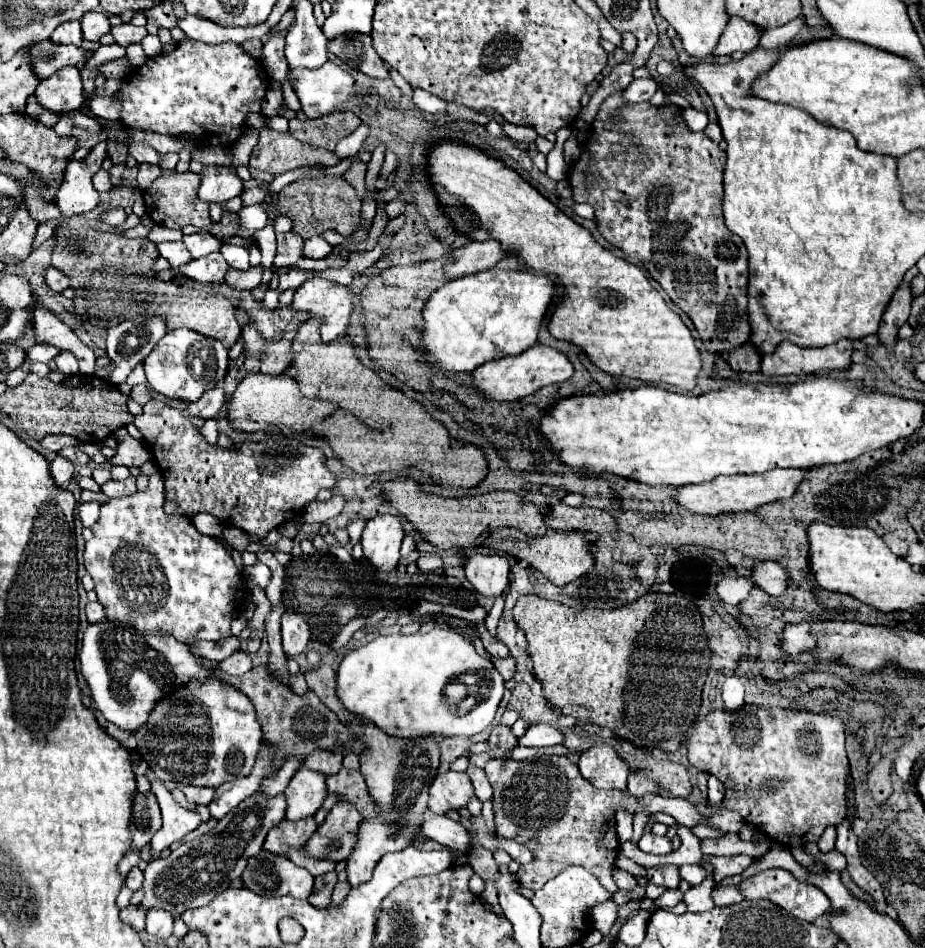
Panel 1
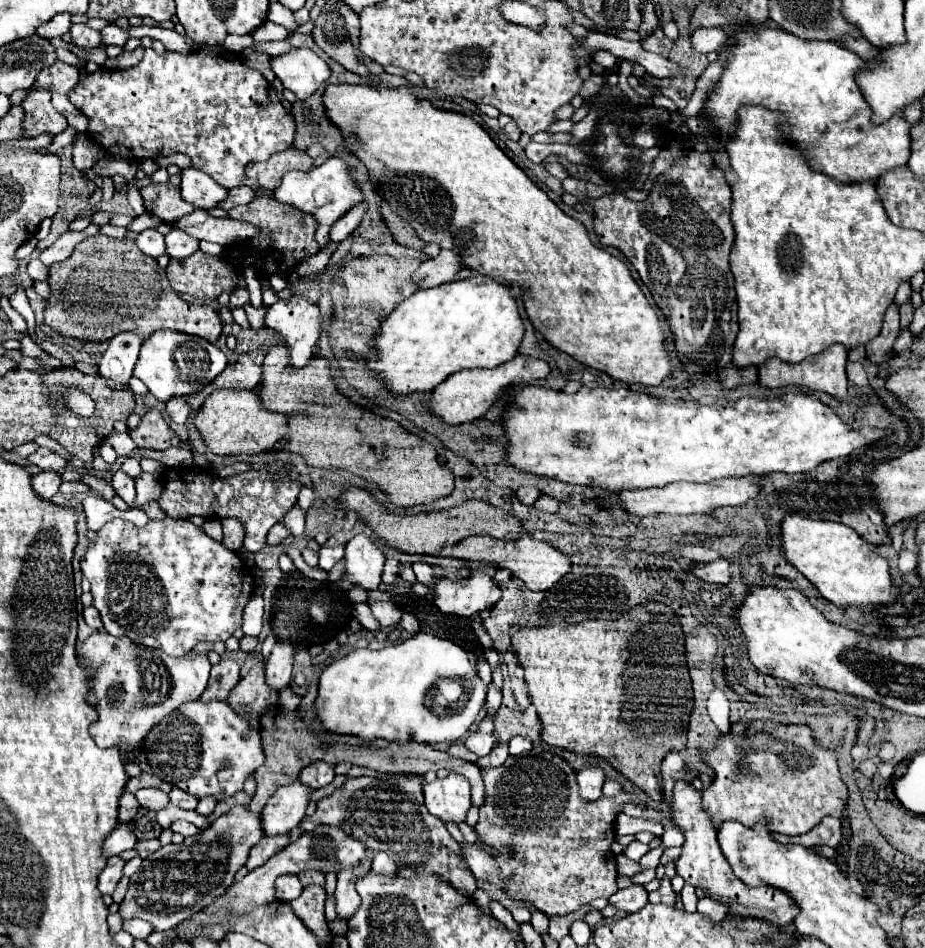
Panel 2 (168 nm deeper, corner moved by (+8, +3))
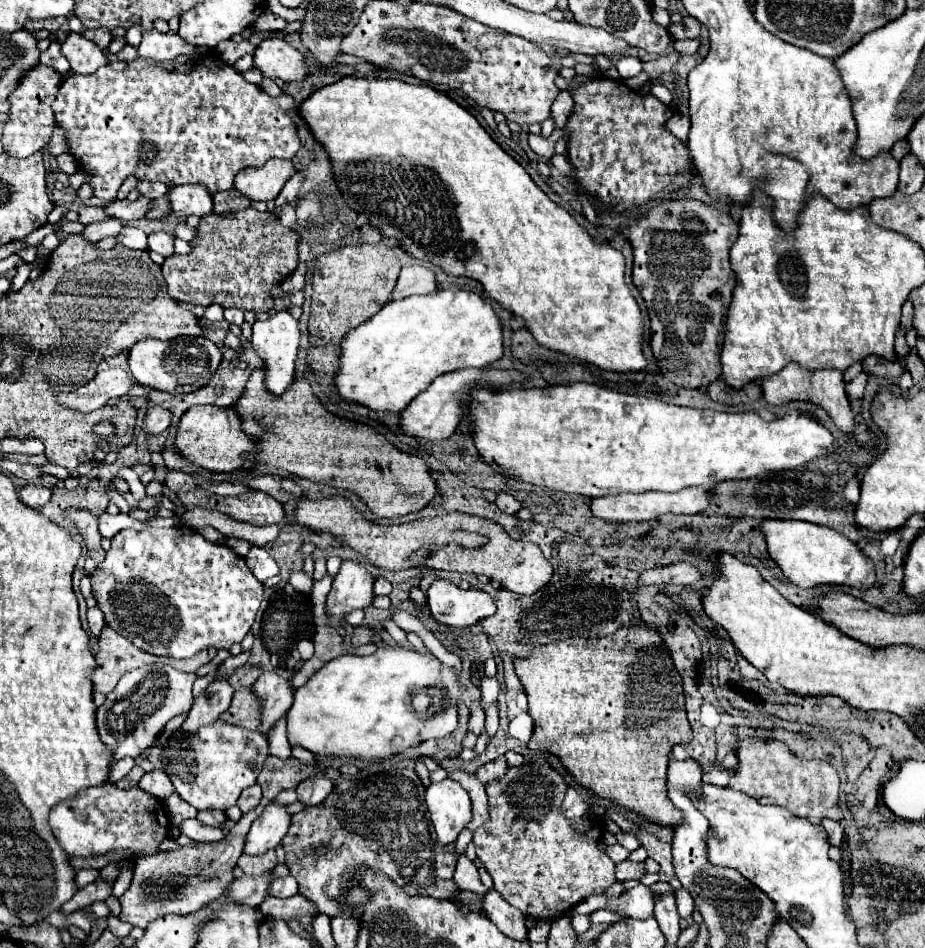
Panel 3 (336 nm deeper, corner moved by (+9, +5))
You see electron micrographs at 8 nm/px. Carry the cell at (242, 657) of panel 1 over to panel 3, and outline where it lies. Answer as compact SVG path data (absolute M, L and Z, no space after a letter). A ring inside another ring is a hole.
M226 678L212 680L208 684L208 688L198 698L194 698L192 710L188 712L188 718L184 720L182 730L188 730L190 734L194 734L200 726L216 722L220 718L220 714L224 710L228 710L232 694L234 694L234 690Z

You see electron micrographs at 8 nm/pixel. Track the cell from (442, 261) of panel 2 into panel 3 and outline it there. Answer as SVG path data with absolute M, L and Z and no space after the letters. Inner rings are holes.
M408 266L408 268L402 268L392 298L402 300L402 298L408 298L408 296L414 296L414 294L430 294L436 288L438 288L436 274L430 268Z

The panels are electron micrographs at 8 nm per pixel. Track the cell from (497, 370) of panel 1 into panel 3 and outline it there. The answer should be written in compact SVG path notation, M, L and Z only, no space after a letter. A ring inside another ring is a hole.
M464 368L448 372L440 378L436 378L424 394L418 394L414 402L408 404L408 408L402 412L400 426L406 434L426 438L426 440L442 440L450 438L456 432L456 426L462 420L462 402L468 398L472 388L482 386L508 386L512 382L524 382L528 376L518 370L494 370L494 368Z

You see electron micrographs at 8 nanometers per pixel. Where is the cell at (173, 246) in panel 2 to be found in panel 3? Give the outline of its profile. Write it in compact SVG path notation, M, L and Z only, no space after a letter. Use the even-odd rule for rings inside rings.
M154 232L148 236L148 248L162 256L172 256L174 254L174 238L166 232Z

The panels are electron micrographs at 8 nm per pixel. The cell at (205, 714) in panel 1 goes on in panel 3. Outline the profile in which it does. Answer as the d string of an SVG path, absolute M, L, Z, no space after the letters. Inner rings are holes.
M228 722L202 726L196 734L178 730L162 746L162 768L176 792L196 810L226 810L236 804L240 792L256 782L268 756L268 740L258 730L246 730Z

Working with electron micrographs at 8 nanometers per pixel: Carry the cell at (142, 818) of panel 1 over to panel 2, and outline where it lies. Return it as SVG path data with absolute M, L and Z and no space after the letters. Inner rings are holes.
M113 856L107 860L107 866L99 874L99 892L101 894L113 894L117 882L123 876L123 866L125 866L125 862L119 856Z

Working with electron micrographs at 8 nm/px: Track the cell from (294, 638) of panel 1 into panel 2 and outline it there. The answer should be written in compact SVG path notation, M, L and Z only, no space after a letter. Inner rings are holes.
M277 642L271 658L265 664L265 682L281 692L291 684L291 666L293 666L293 646L289 642Z

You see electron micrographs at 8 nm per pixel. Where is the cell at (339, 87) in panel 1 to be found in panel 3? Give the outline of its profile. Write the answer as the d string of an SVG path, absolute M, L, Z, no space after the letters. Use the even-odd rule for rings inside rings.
M280 38L260 42L254 52L254 66L266 78L282 82L300 82L310 76L306 56Z

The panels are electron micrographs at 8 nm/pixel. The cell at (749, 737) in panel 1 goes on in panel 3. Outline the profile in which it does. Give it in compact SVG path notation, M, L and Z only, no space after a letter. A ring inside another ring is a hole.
M744 738L736 750L738 768L732 772L728 788L740 790L760 804L774 804L790 810L798 818L808 818L814 824L820 824L822 818L842 820L842 808L838 804L840 778L828 762L802 760L788 752L788 746L782 746L780 740L762 740L762 738Z

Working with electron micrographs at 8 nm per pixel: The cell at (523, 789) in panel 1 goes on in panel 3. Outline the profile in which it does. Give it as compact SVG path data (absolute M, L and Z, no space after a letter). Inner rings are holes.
M536 760L516 768L508 766L506 774L500 780L486 784L490 820L480 830L474 832L474 840L472 840L476 844L478 860L494 880L494 890L500 892L500 896L506 902L510 902L526 916L532 916L536 920L556 920L584 898L594 894L604 894L606 888L612 886L616 880L615 863L600 848L604 824L598 818L596 820L564 818L560 814L560 806L566 790L568 786L564 782L564 776L556 772L546 760ZM532 780L538 780L542 784L534 790Z

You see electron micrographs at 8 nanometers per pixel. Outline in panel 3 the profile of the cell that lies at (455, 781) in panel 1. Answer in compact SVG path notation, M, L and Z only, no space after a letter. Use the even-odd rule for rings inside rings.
M450 778L426 788L426 806L440 844L452 844L472 820L468 792Z

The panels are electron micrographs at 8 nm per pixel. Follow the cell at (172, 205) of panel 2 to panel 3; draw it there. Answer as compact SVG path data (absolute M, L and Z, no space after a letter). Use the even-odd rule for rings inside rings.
M140 196L136 202L130 202L128 198L126 200L114 200L104 210L112 218L118 218L118 220L124 220L124 222L132 222L132 220L144 218L144 214L148 210L152 210L152 206L154 206L154 200L150 200L146 196Z

